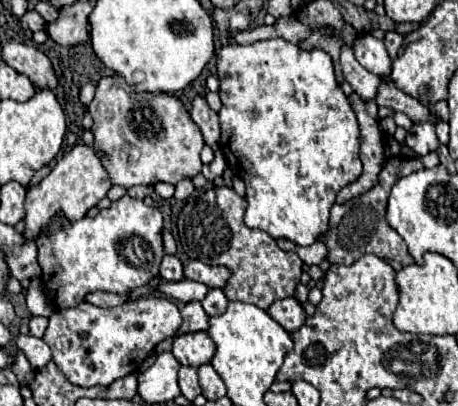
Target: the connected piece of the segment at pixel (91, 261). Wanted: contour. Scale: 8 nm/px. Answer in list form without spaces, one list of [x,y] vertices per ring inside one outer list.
[[[129,196],[111,202],[111,206],[99,210],[95,218],[81,218],[75,224],[57,216],[49,226],[49,234],[37,238],[39,264],[49,294],[55,298],[55,288],[59,288],[59,308],[63,310],[77,306],[87,292],[103,290],[125,294],[149,284],[149,280],[159,276],[159,264],[165,256],[161,230],[161,212]]]

